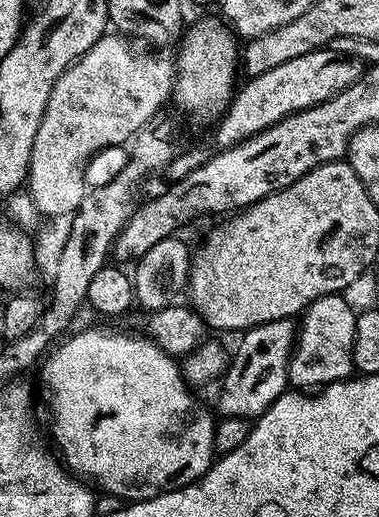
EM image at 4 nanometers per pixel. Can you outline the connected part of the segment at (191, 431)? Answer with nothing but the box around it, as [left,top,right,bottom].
[40,327,215,501]

